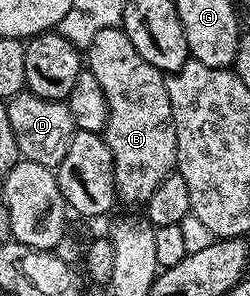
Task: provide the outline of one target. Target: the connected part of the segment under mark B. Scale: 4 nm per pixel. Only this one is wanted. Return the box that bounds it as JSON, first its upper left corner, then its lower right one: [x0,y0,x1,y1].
[87,27,177,206]

